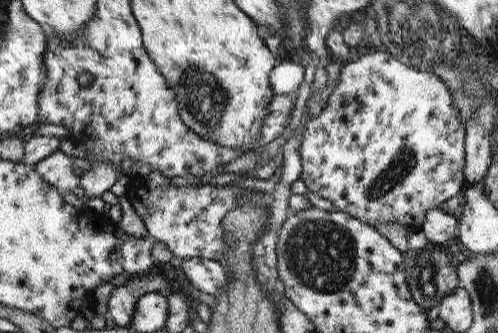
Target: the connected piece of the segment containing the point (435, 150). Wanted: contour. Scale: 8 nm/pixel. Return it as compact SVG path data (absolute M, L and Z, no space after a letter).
M387 51L363 52L359 59L354 58L349 61L342 69L339 75L339 82L334 87L331 96L327 99L325 108L317 115L313 116L305 123L303 131L302 144L298 147L300 158L302 159L302 173L300 180L306 184L306 187L318 195L328 199L334 204L334 209L346 213L351 213L360 221L364 221L372 226L376 222L388 222L402 224L402 226L422 227L425 217L432 210L438 209L441 203L446 199L458 195L464 185L464 127L462 127L462 117L458 107L455 107L454 95L447 87L446 82L440 79L432 71L420 71L419 68L412 67L411 64L403 63L396 59Z

